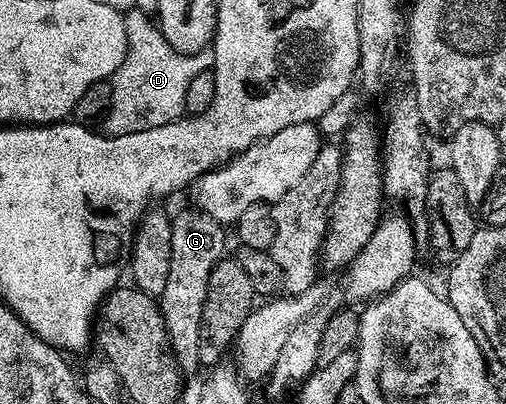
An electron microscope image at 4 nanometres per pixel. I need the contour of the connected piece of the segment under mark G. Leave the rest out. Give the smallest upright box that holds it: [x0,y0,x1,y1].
[157,208,227,371]

